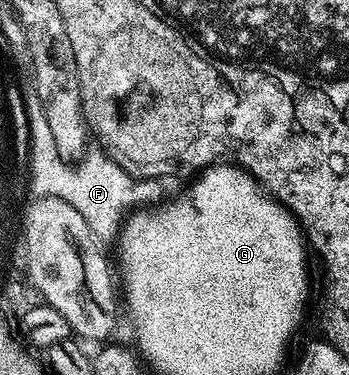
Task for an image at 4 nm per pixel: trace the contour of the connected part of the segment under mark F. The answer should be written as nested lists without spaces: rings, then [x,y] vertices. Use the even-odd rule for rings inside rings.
[[[32,86],[29,90],[20,91],[20,99],[26,102],[26,115],[30,128],[28,151],[30,151],[30,187],[37,198],[56,197],[68,201],[84,221],[103,241],[119,238],[123,230],[122,222],[133,207],[145,208],[154,205],[162,195],[162,187],[154,179],[133,179],[127,168],[119,160],[111,157],[105,150],[87,150],[78,164],[65,163],[56,149],[56,140],[52,138],[52,128],[48,126],[48,117],[44,117],[44,105]]]

